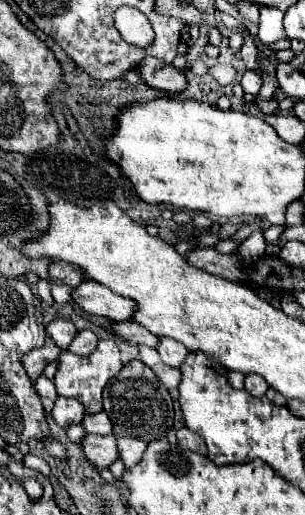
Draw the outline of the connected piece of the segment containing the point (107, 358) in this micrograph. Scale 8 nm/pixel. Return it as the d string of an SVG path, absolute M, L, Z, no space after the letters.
M115 338L109 340L101 340L97 350L91 356L77 356L69 350L63 350L57 358L57 374L53 378L55 386L57 386L57 394L65 396L65 398L77 398L83 406L85 406L85 414L97 414L103 410L103 388L109 382L109 378L113 378L119 368L121 368L121 356L119 356L119 346Z

